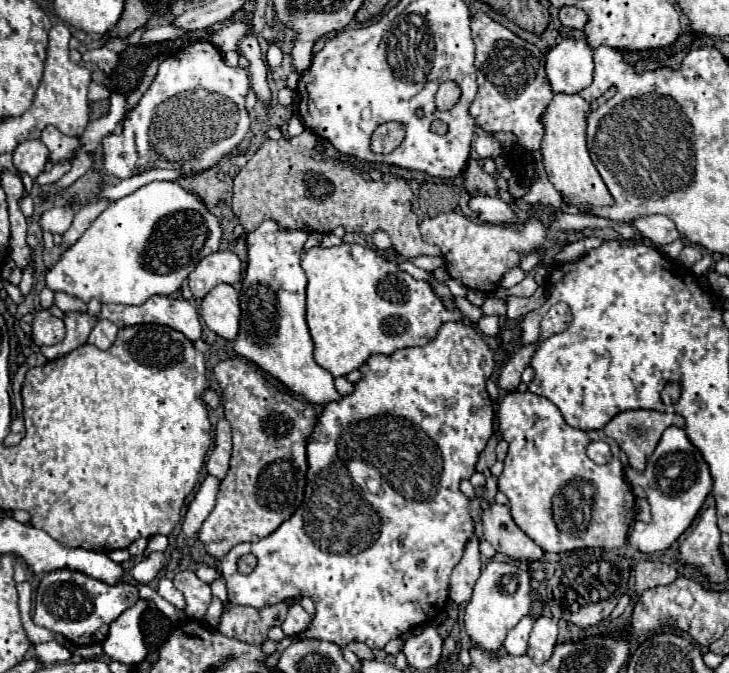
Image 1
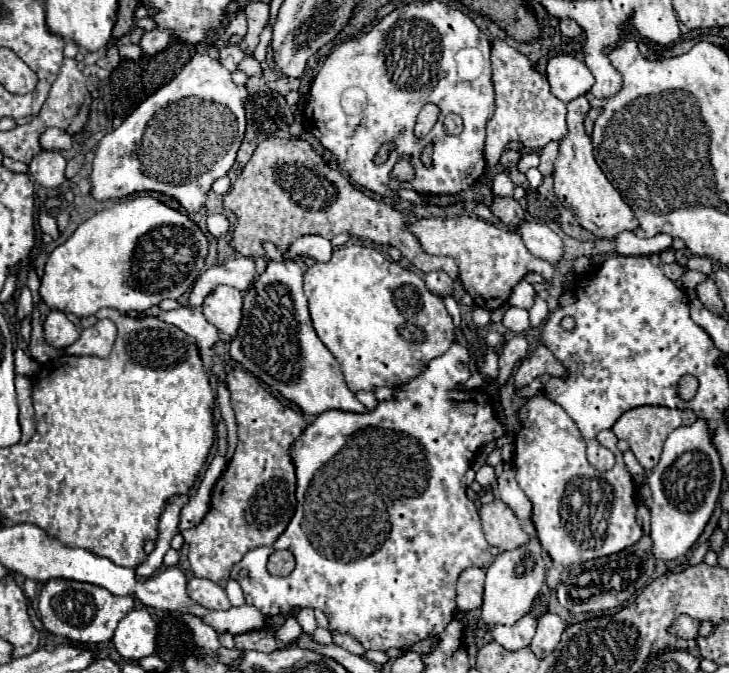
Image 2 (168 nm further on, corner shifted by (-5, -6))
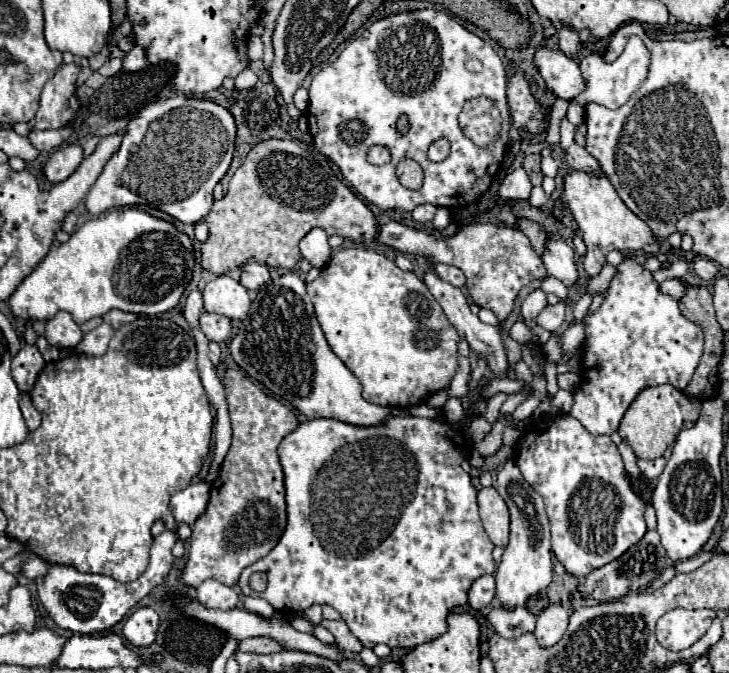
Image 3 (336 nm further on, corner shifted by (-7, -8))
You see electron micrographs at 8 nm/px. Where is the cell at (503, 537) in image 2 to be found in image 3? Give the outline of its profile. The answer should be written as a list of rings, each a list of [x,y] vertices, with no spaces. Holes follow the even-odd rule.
[[[482,488],[478,492],[478,508],[486,534],[496,546],[504,548],[510,534],[510,514],[504,500],[494,488]]]

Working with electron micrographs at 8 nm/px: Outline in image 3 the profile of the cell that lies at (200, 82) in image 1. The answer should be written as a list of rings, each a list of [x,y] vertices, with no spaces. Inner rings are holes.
[[[174,94],[146,106],[122,130],[120,150],[106,162],[86,196],[90,214],[114,206],[154,206],[180,222],[200,222],[212,208],[212,188],[230,168],[236,142],[232,112],[214,100]]]

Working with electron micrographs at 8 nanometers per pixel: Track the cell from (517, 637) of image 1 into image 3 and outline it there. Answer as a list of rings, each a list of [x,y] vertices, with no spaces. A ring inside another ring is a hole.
[[[494,608],[488,614],[488,622],[492,624],[494,632],[498,632],[504,638],[516,638],[534,632],[536,628],[536,616],[530,614],[526,608],[516,608],[516,610]]]

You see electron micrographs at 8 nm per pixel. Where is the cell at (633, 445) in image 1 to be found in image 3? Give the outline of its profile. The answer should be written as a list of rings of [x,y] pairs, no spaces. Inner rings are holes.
[[[668,384],[656,386],[656,388],[646,388],[638,394],[638,398],[626,410],[626,414],[620,422],[618,434],[634,450],[634,454],[638,458],[654,460],[654,458],[660,458],[664,454],[664,450],[674,442],[676,434],[684,426],[684,416],[690,416],[690,412],[692,412],[692,422],[696,422],[700,416],[700,400],[696,400],[696,398],[690,400],[680,390],[676,390]]]

